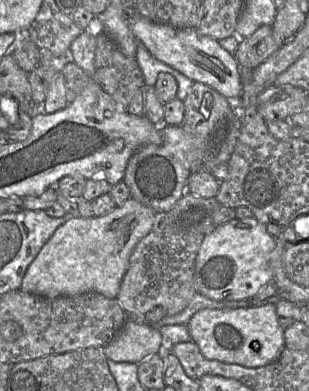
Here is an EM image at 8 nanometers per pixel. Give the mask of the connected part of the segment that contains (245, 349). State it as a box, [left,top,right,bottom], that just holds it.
[187,303,286,368]

